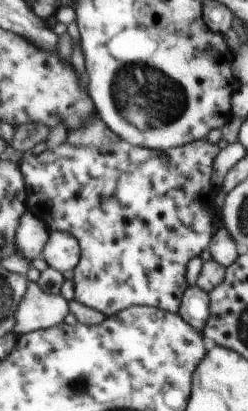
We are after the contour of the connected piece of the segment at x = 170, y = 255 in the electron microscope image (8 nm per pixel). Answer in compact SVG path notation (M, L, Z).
M207 138L165 152L136 147L122 139L101 150L74 147L67 141L40 155L17 154L26 185L27 207L47 225L49 232L71 233L82 251L74 268L74 301L111 316L130 306L152 306L178 314L186 287L186 265L209 249L216 230L212 162L221 149Z

